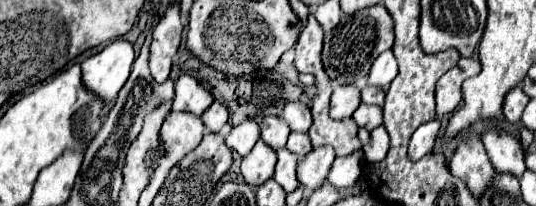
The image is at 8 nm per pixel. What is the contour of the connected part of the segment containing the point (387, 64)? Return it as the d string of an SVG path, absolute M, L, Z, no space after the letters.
M389 49L389 51L383 51L375 59L375 63L373 63L371 71L369 71L367 83L377 85L377 87L385 87L395 79L395 75L397 75L397 61L395 61L393 51Z

